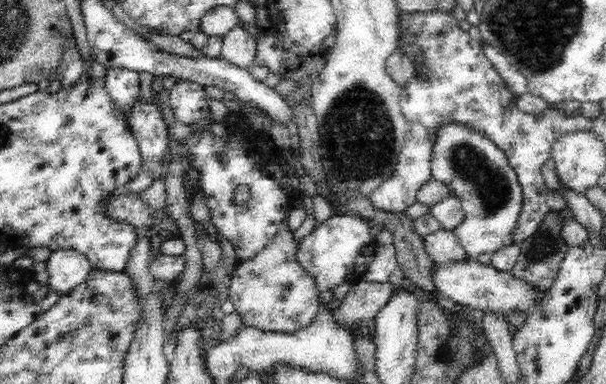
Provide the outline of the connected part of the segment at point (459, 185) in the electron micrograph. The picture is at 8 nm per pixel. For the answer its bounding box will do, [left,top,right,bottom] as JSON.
[430,123,523,259]

